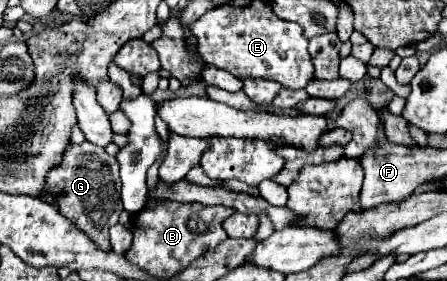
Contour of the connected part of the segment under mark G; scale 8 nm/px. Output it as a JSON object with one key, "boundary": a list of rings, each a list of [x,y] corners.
{"boundary":[[[84,142],[80,146],[70,144],[64,152],[62,164],[54,168],[46,178],[50,192],[60,192],[60,214],[66,216],[76,228],[80,228],[98,248],[104,248],[104,252],[110,252],[108,242],[108,230],[118,222],[118,216],[122,212],[120,204],[120,176],[118,176],[118,164],[116,158],[106,154],[104,148],[98,148],[90,142]]]}

